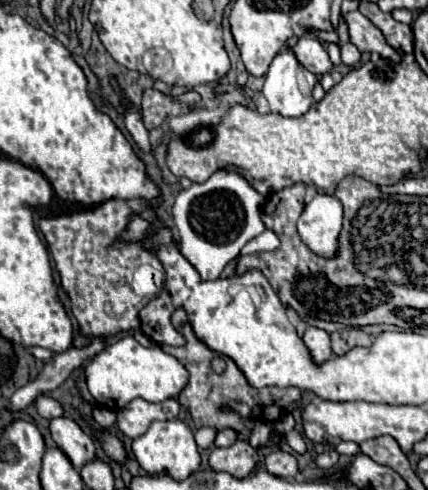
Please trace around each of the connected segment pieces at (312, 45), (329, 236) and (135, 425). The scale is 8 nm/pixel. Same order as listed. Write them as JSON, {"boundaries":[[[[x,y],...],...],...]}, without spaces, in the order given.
{"boundaries":[[[[301,36],[299,42],[295,44],[293,52],[295,52],[299,64],[303,68],[307,68],[309,72],[313,72],[315,76],[327,74],[333,68],[325,46],[315,36]]],[[[317,194],[313,202],[305,206],[297,222],[297,230],[311,252],[323,258],[333,258],[339,250],[341,220],[341,202],[335,196]]],[[[135,398],[123,410],[117,412],[117,426],[125,436],[137,438],[137,436],[147,432],[149,424],[153,420],[177,418],[179,408],[181,406],[179,406],[177,398],[169,398],[169,400],[159,402],[159,404],[151,404],[143,398]]]]}

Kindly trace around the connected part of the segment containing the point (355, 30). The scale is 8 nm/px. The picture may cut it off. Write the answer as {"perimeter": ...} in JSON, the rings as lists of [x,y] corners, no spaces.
{"perimeter":[[[359,10],[345,14],[343,20],[347,22],[351,42],[359,48],[359,52],[377,53],[383,58],[387,58],[387,60],[393,60],[393,62],[397,62],[401,58],[399,52],[393,50],[385,42],[385,38],[381,36],[381,30],[375,28]]]}

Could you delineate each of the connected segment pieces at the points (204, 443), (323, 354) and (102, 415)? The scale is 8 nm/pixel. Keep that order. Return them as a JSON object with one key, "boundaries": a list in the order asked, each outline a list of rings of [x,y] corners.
{"boundaries":[[[[202,427],[197,429],[194,432],[194,437],[198,448],[209,448],[209,446],[213,444],[213,441],[215,440],[217,433],[217,430],[209,427]]],[[[307,328],[305,336],[303,336],[303,342],[305,342],[305,346],[307,346],[309,354],[311,354],[311,360],[315,364],[323,364],[329,358],[333,358],[327,332],[323,332],[319,328]]],[[[96,405],[92,410],[92,418],[101,428],[109,429],[116,422],[116,412]]]]}

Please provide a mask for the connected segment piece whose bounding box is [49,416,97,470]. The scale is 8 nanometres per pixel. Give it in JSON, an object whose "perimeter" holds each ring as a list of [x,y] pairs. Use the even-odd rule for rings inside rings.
{"perimeter":[[[57,418],[51,420],[51,436],[57,448],[69,458],[73,468],[81,470],[85,464],[93,462],[97,456],[93,438],[79,428],[79,424],[71,418]]]}

